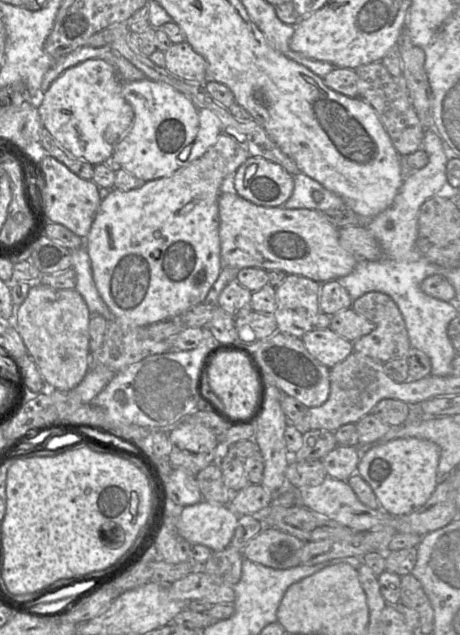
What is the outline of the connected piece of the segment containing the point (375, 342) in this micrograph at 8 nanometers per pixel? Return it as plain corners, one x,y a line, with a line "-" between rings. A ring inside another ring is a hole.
376,291
365,293
353,301
351,308
374,324
369,334
352,342
355,352
382,364
392,359
405,358
411,348
408,332
400,310
388,295

